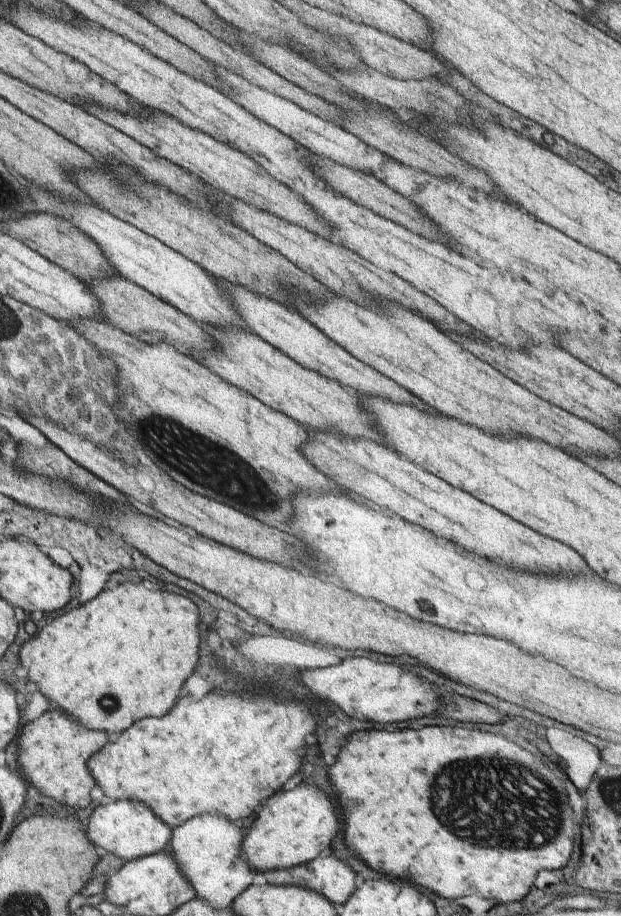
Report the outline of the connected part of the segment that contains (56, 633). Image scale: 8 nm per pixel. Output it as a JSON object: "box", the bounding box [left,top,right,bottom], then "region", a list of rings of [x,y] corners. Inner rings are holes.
{"box":[19,582,200,737],"region":[[[125,582],[112,590],[102,591],[90,602],[80,604],[78,608],[74,608],[62,616],[49,618],[46,625],[40,630],[39,636],[29,639],[21,646],[19,659],[21,665],[28,672],[28,680],[36,684],[38,693],[42,693],[51,703],[56,705],[56,708],[66,711],[82,726],[93,731],[104,731],[114,737],[123,730],[130,729],[136,721],[146,718],[146,716],[160,717],[172,710],[172,706],[176,704],[176,700],[180,696],[182,684],[186,682],[186,678],[194,672],[194,668],[198,664],[198,644],[200,644],[198,608],[194,606],[194,602],[190,602],[186,596],[180,596],[180,594],[170,594],[170,592],[162,592],[162,590],[148,590],[140,584]]]}

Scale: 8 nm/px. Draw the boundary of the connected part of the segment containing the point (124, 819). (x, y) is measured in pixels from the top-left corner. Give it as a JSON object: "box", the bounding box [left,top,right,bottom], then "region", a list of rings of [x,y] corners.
{"box":[87,799,172,862],"region":[[[106,799],[91,814],[87,835],[90,842],[100,847],[103,853],[116,855],[126,862],[166,850],[172,834],[172,828],[144,803]]]}

